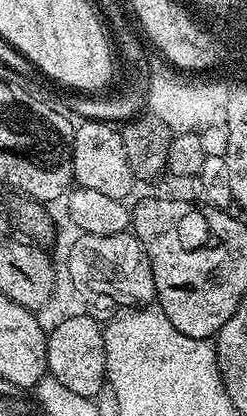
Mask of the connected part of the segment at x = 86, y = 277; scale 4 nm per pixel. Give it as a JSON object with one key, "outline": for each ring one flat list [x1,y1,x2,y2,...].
{"outline":[[115,233,111,237,99,237,98,235,76,236,78,239,69,247,69,279,81,291,90,291,93,295,102,295,113,303,118,303,121,309,136,309,150,306,157,298,155,289,155,277,151,273,151,261,132,233]]}

